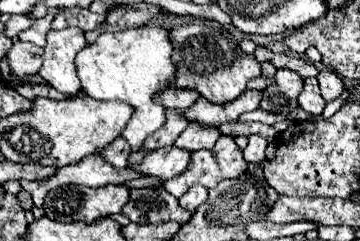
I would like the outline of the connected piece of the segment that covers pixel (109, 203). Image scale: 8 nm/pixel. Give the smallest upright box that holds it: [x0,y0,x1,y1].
[45,184,129,224]

